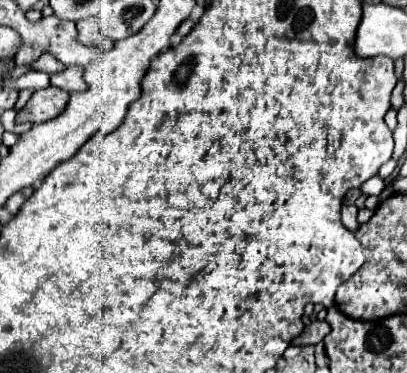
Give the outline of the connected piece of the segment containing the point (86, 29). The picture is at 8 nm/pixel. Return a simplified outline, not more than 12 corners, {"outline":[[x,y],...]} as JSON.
{"outline":[[94,17],[76,21],[78,41],[104,51],[112,41],[100,33]]}

